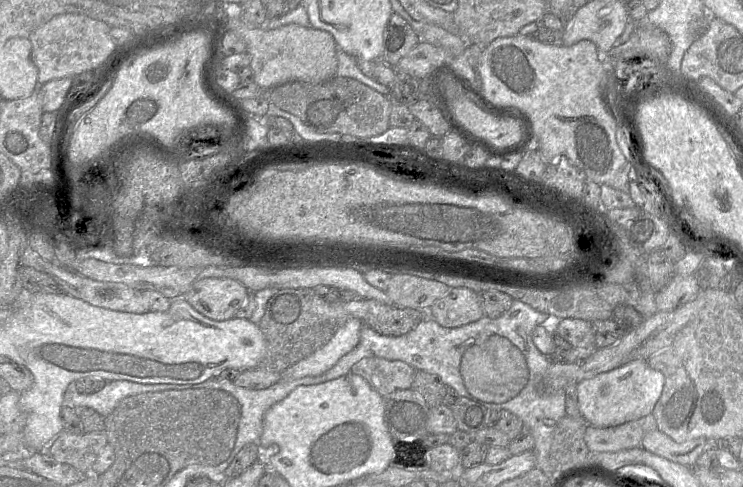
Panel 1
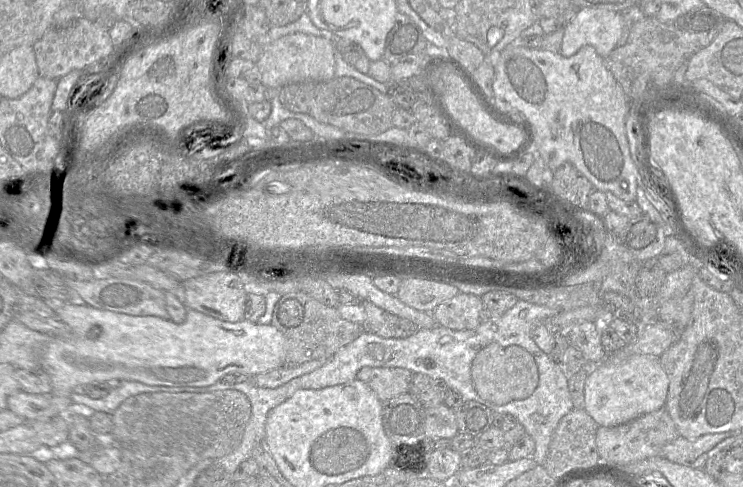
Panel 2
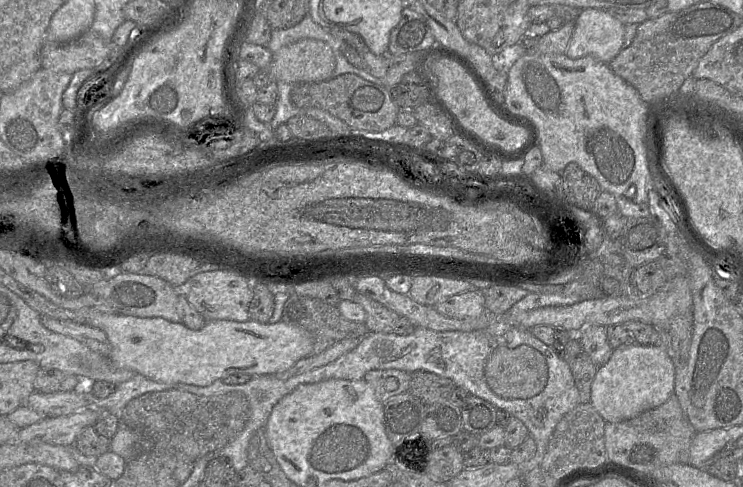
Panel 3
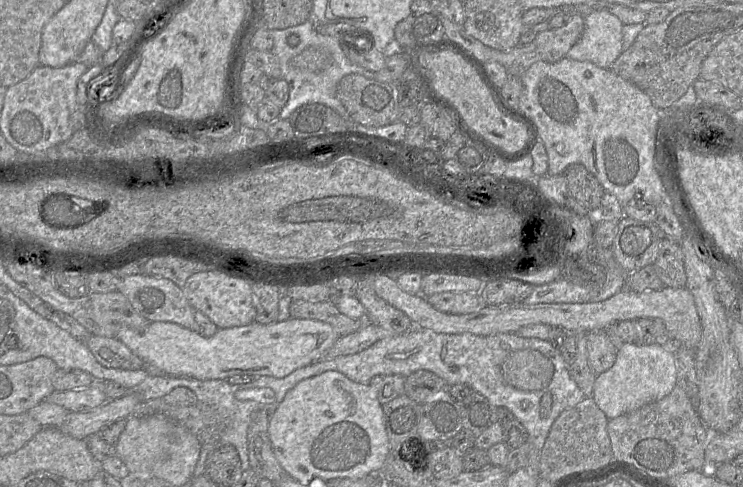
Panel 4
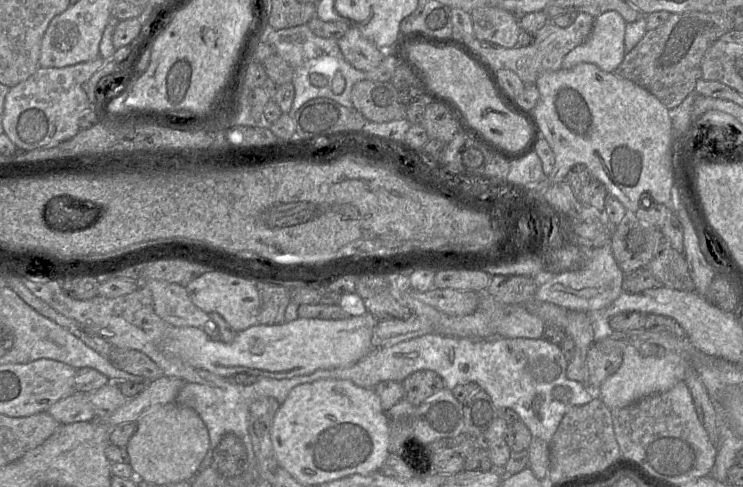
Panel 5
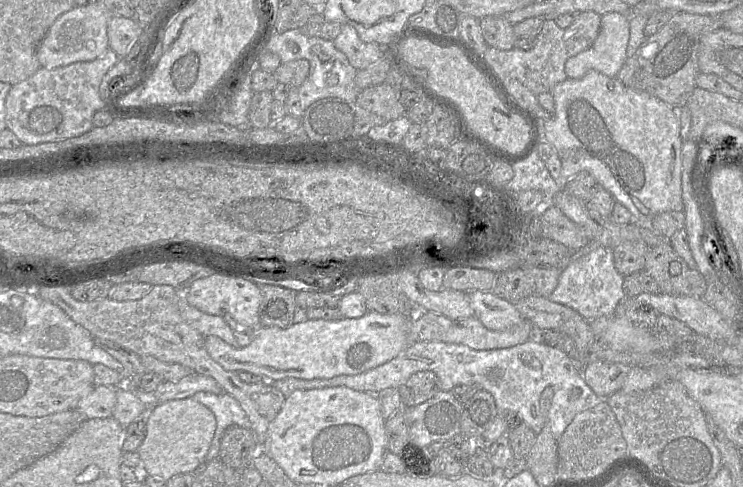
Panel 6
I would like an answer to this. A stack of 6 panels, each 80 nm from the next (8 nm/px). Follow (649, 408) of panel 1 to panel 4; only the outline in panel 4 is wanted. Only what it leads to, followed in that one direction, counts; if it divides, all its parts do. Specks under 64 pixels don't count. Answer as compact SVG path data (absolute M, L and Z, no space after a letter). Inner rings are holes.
M657 343L618 344L616 360L606 371L596 376L592 398L608 419L629 413L669 395L677 385L677 366L674 349Z

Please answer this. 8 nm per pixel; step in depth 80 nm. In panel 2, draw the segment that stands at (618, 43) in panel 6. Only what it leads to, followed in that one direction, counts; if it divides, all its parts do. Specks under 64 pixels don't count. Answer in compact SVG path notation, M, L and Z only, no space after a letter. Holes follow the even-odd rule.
M581 8L572 21L563 25L564 35L559 52L564 57L570 57L581 47L590 45L605 59L617 47L625 24L620 12Z

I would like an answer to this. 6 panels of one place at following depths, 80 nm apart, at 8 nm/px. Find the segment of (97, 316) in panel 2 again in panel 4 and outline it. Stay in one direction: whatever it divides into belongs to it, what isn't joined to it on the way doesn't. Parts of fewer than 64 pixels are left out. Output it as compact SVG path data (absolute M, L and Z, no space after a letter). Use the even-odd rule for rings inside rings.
M289 318L270 324L254 321L244 326L222 328L210 337L176 323L155 321L144 329L121 329L116 338L141 358L145 366L153 366L169 376L205 381L225 380L236 374L283 378L296 369L321 360L322 354L335 344L339 336L325 322Z

